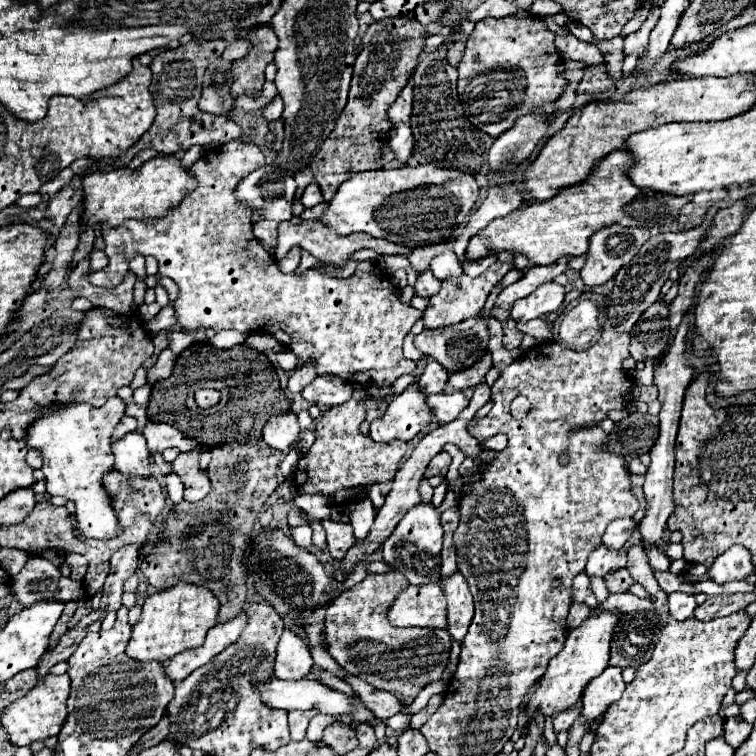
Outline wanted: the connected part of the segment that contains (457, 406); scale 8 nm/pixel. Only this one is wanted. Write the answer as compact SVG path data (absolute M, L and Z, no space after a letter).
M460 390L440 392L440 394L434 394L434 396L428 396L428 406L436 414L440 424L454 420L462 412L462 408L466 408L466 402L468 400Z

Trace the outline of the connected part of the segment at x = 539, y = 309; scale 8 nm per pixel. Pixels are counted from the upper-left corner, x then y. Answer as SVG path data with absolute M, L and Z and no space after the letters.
M544 282L534 294L514 302L510 320L528 322L532 318L542 318L544 314L556 310L564 302L564 288L556 282Z

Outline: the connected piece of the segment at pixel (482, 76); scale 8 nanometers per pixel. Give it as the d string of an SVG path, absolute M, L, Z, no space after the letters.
M504 16L504 18L484 18L476 22L474 32L466 40L466 52L462 62L458 64L458 96L464 106L466 118L478 126L482 132L490 136L500 136L508 128L514 126L514 122L528 114L530 110L538 106L552 104L562 90L568 86L568 80L560 76L558 72L560 52L554 48L554 32L548 30L546 22L538 16Z

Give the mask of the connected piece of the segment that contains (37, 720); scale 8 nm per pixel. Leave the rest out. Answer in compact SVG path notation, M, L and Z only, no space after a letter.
M46 674L44 680L38 682L38 686L34 686L28 692L28 696L6 706L6 712L2 716L2 726L10 734L12 744L28 746L34 740L46 740L48 736L56 736L68 716L68 710L66 710L68 694L70 694L70 676L68 674L62 674L62 676Z

